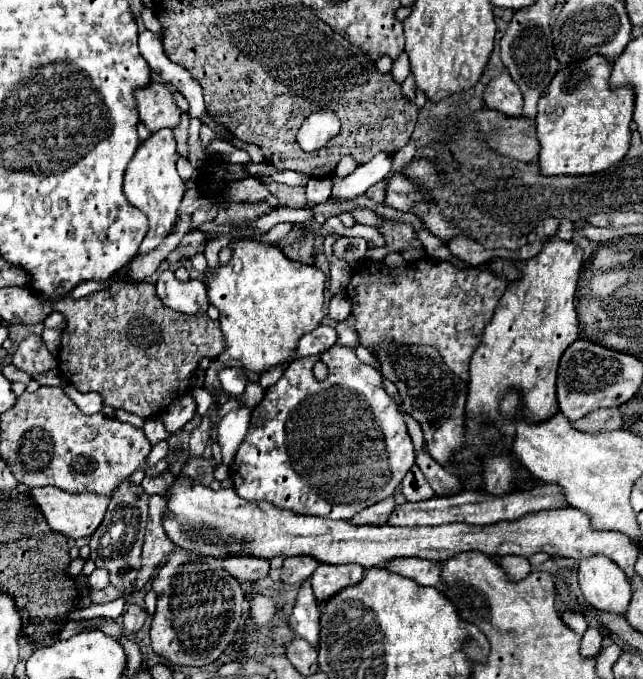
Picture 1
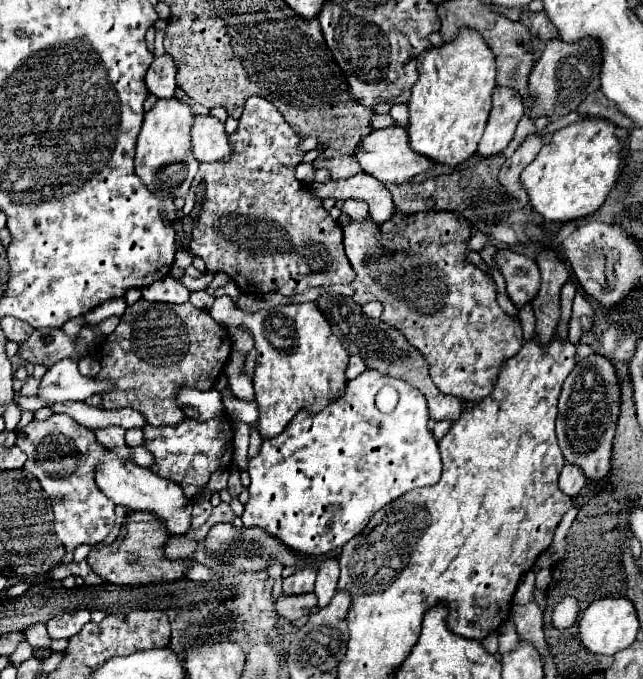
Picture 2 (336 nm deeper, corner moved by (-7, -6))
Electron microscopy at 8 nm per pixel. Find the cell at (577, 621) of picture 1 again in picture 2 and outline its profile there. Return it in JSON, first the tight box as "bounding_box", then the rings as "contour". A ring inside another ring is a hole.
{"bounding_box":[513,570,535,604],"contour":[[[531,570],[523,582],[519,584],[517,592],[515,592],[515,598],[513,598],[513,604],[527,604],[527,602],[533,602],[535,600],[535,592],[533,592],[533,586],[535,586],[535,572]]]}

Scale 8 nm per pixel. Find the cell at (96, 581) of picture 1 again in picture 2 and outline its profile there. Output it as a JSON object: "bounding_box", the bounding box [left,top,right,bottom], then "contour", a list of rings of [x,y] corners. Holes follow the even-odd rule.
{"bounding_box":[47,610,91,640],"contour":[[[89,610],[63,612],[63,614],[53,616],[53,618],[47,622],[47,630],[49,630],[49,636],[51,636],[53,640],[57,640],[57,638],[71,638],[71,636],[75,636],[89,620],[91,620],[91,612],[89,612]]]}

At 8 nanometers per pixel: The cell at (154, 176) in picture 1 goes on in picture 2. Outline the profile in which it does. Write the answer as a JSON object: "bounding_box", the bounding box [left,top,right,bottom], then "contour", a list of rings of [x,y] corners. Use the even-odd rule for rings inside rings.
{"bounding_box":[135,98,199,198],"contour":[[[177,98],[159,100],[147,114],[137,138],[135,172],[143,180],[145,188],[157,198],[183,198],[191,186],[199,162],[191,156],[191,116],[189,106]]]}

